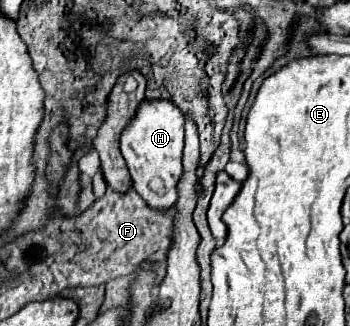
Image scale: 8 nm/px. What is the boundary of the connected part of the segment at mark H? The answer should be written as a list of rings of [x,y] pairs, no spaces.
[[[143,100],[135,118],[121,134],[121,154],[127,162],[133,188],[139,196],[153,206],[153,210],[169,210],[175,206],[179,194],[177,184],[183,176],[183,144],[185,144],[185,118],[181,110],[169,100]]]

